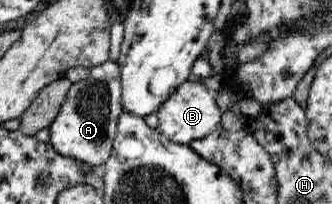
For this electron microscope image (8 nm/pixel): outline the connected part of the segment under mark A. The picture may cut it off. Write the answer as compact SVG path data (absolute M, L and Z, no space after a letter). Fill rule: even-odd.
M112 60L91 68L87 79L80 80L70 87L60 113L49 126L50 144L56 152L90 166L106 164L112 153L117 122L125 111L121 103L120 66Z

